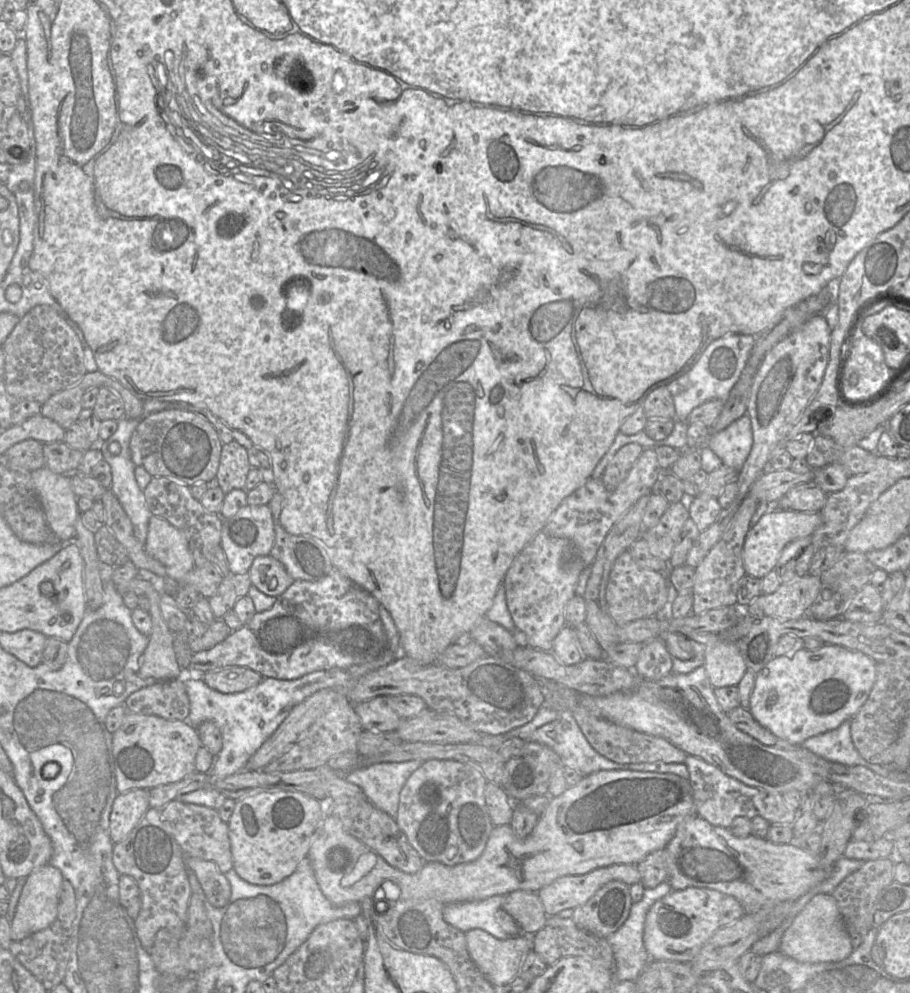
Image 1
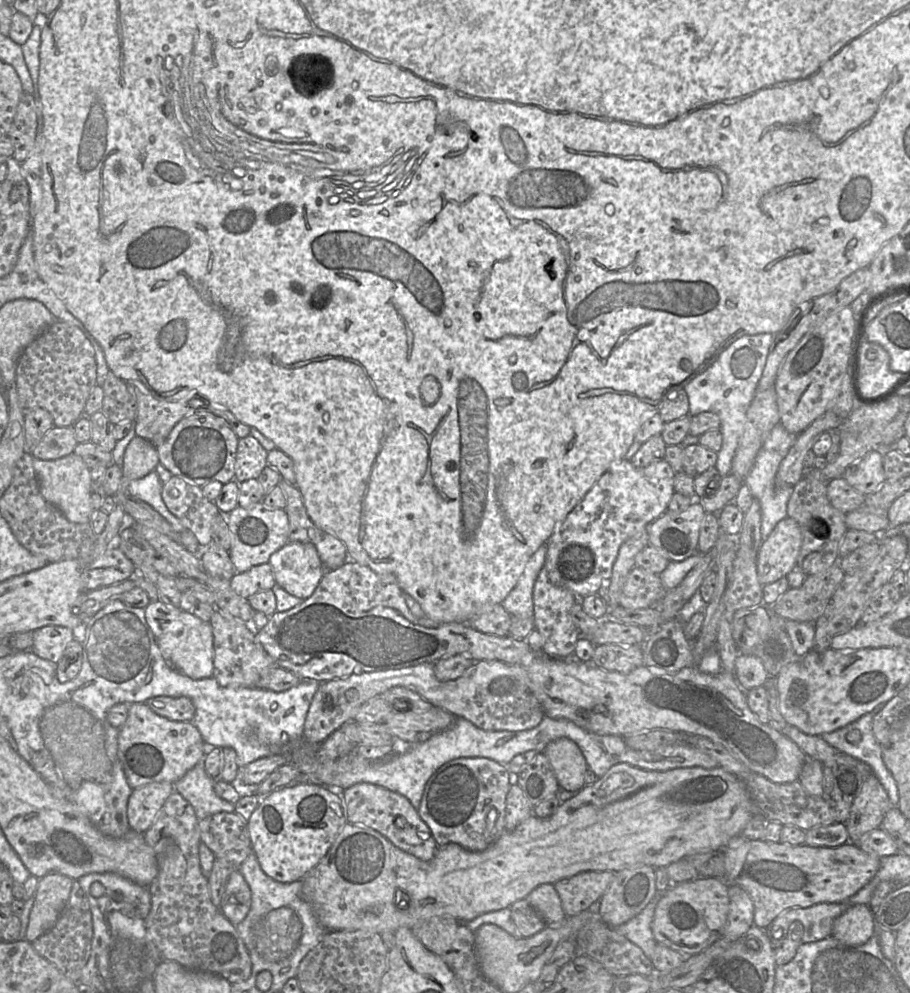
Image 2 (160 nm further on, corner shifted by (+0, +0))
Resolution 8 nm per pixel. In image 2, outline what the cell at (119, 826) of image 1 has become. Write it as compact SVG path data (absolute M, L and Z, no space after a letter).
M168 782L150 783L133 789L127 806L130 830L139 833L148 830L173 792L174 784Z

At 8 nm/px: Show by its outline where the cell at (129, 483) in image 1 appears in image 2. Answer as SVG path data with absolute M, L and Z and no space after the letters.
M153 471L143 478L128 481L126 488L130 496L146 502L161 514L172 525L174 530L179 533L188 530L165 505L161 495L162 487L163 482L157 473Z

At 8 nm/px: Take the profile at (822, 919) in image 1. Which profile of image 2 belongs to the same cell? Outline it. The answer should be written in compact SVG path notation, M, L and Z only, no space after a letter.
M865 904L848 908L833 924L831 937L848 946L866 943L876 935L874 913Z

